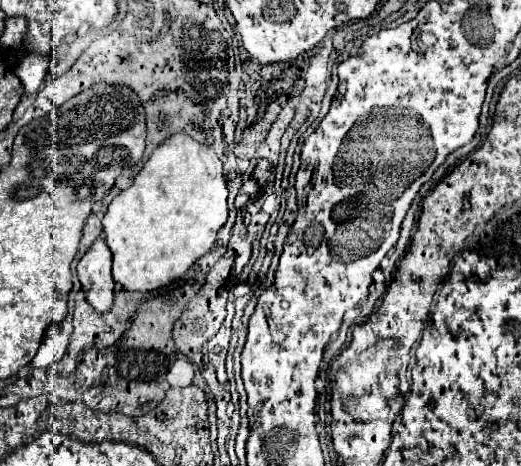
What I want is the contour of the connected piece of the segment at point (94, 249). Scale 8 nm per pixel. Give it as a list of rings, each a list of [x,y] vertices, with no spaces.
[[[98,236],[86,254],[78,262],[78,278],[86,292],[86,300],[96,312],[106,312],[114,300],[114,278],[112,278],[112,252]]]

